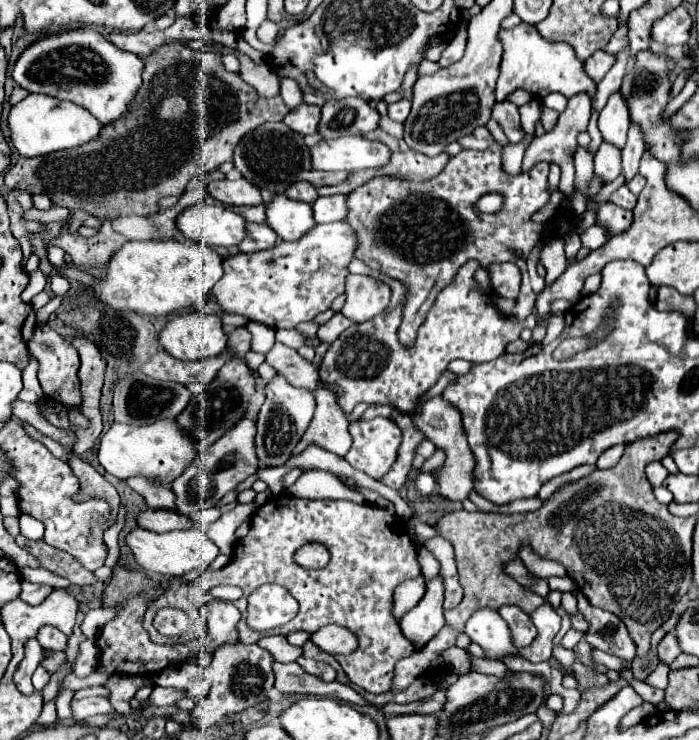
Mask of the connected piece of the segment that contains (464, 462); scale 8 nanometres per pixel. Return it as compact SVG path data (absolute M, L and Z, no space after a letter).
M433 397L429 401L425 401L417 413L411 415L411 421L415 425L417 431L421 431L435 447L443 449L447 459L445 465L439 473L437 485L439 485L439 495L449 499L449 501L465 501L469 499L469 493L473 489L473 479L469 479L471 471L473 471L473 453L469 451L469 445L465 443L465 433L461 431L461 415L457 415L457 411L453 411L453 407L449 407L449 403L441 403L441 397Z

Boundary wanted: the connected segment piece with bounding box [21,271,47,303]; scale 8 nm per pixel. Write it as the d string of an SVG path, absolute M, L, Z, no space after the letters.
M37 271L35 275L31 275L31 281L29 281L29 285L27 285L27 289L21 293L21 299L27 303L27 301L31 301L31 297L33 295L37 295L39 291L43 291L43 287L45 287L45 275L41 273L41 271Z

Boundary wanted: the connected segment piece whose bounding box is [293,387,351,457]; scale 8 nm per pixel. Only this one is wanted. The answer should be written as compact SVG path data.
M317 387L315 399L317 399L317 411L313 415L309 431L305 431L305 439L301 439L301 445L295 447L293 455L301 453L307 445L315 443L325 451L343 457L351 449L351 435L347 431L349 421L341 415L335 397L325 389Z

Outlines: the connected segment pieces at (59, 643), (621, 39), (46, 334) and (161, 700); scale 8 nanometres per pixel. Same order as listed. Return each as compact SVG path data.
M41 627L37 641L47 651L63 651L63 653L67 651L67 637L61 631L57 631L55 627Z
M627 21L617 29L617 33L611 37L609 45L603 47L603 49L609 51L609 53L619 53L619 51L623 51L625 47L627 47Z
M39 323L35 327L35 333L29 341L29 351L33 357L39 359L39 383L43 389L43 395L55 403L61 403L63 407L79 407L81 403L81 381L79 381L79 355L75 347L71 347L69 341L65 341L57 331L53 331L49 325Z
M153 687L151 703L153 705L175 705L183 697L185 697L185 693L175 687Z

